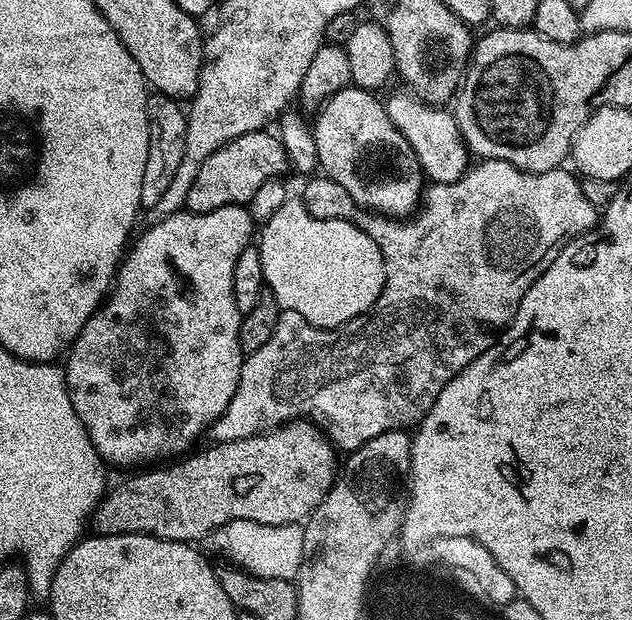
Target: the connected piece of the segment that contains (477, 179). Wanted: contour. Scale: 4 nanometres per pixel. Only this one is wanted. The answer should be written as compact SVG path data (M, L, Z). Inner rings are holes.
M484 159L479 164L480 166L477 169L476 166L469 168L460 181L455 181L449 185L429 184L426 189L426 201L428 197L428 203L425 205L420 218L417 221L410 222L409 225L399 225L396 222L399 220L389 219L384 215L373 215L371 212L361 209L354 203L354 199L350 199L350 195L346 195L346 187L342 187L342 183L334 183L334 179L330 179L327 175L312 175L305 180L308 182L304 185L302 198L306 211L315 220L351 221L378 245L385 261L385 286L382 287L377 301L365 313L350 319L336 329L320 329L317 326L312 326L294 310L281 311L278 315L278 324L274 327L274 335L270 335L270 340L264 346L258 347L258 351L245 356L240 368L238 387L234 391L234 399L230 399L224 414L210 427L210 433L216 436L213 438L217 442L237 441L238 439L253 437L256 433L275 429L278 425L297 419L324 417L325 423L328 424L326 433L333 446L340 451L351 451L362 447L370 439L374 439L374 435L382 435L386 431L394 431L395 429L408 431L419 426L420 420L430 411L434 399L438 399L442 387L446 387L446 383L450 383L450 379L457 377L471 361L478 359L478 355L485 353L496 342L496 338L507 329L514 319L526 291L530 291L530 287L546 271L546 267L550 267L550 263L554 263L554 259L558 259L560 252L575 237L581 237L584 233L591 233L598 224L597 206L592 205L590 199L586 199L580 181L577 178L572 178L567 173L567 168L551 169L545 173L528 173L505 161Z

